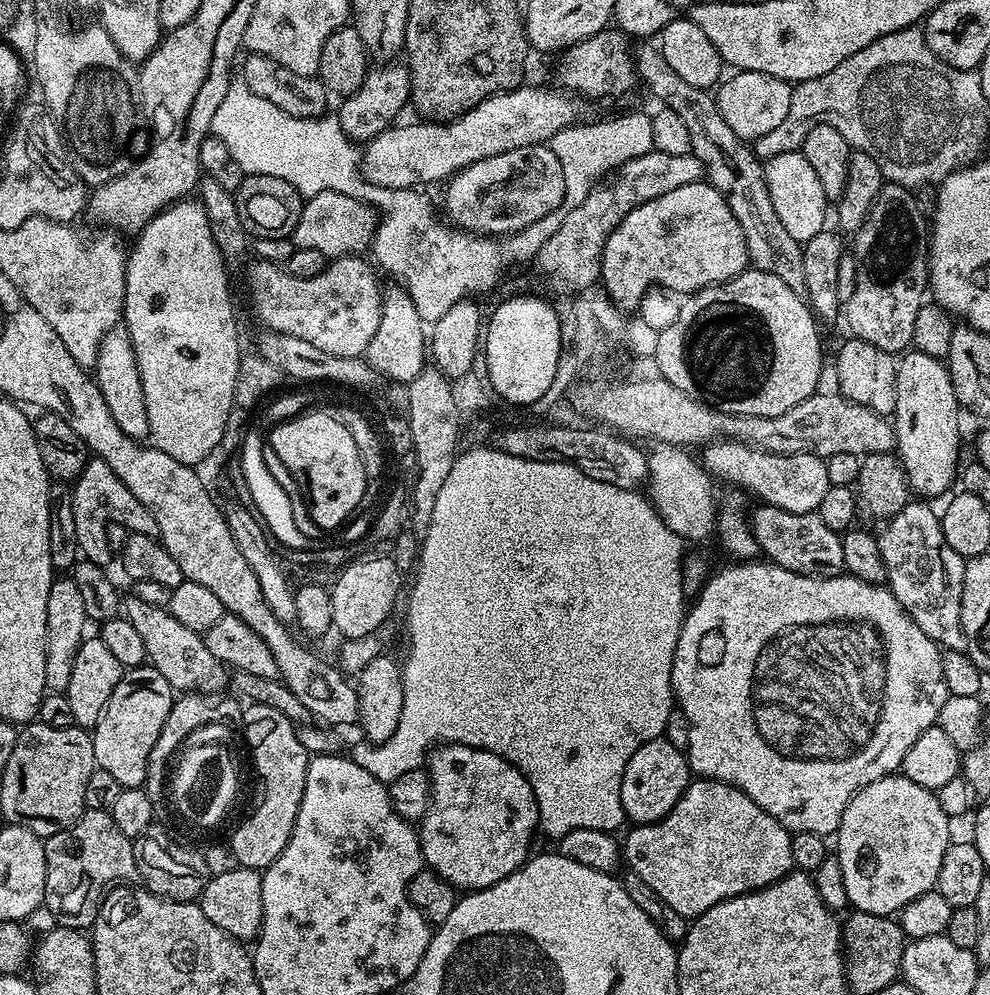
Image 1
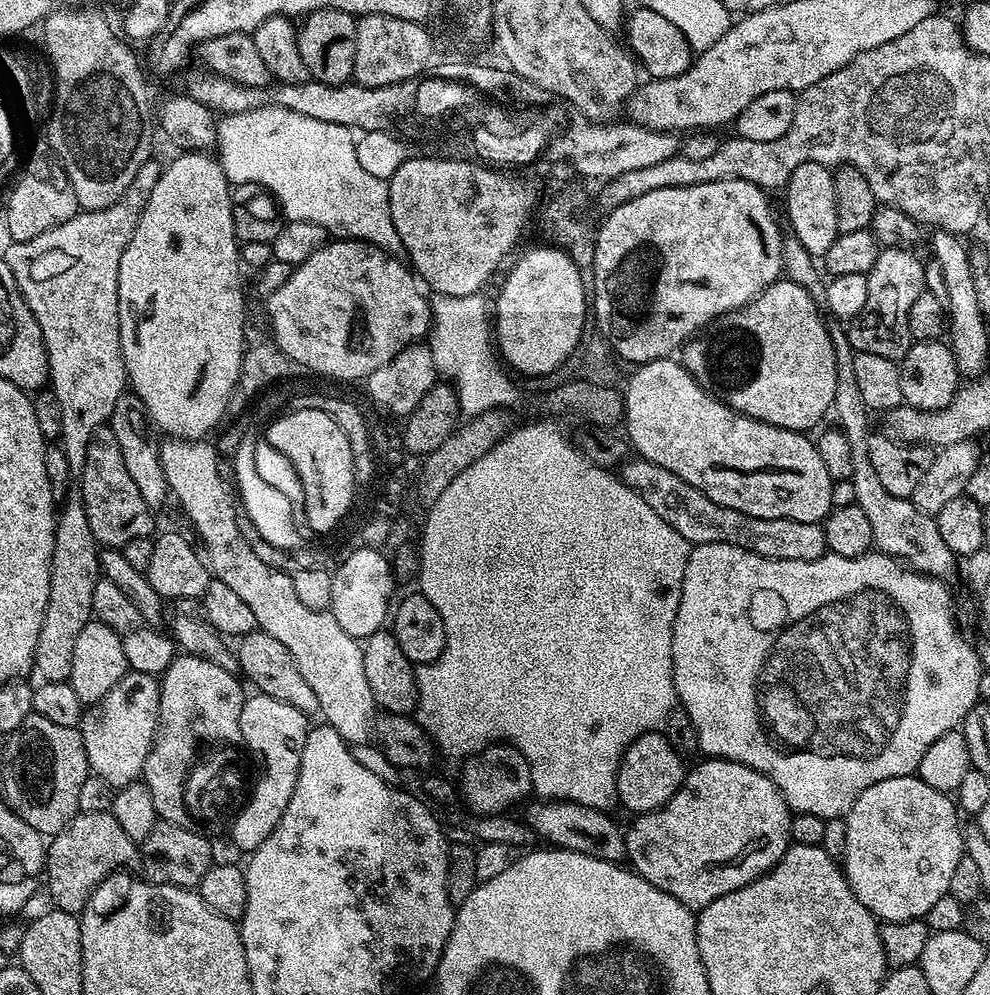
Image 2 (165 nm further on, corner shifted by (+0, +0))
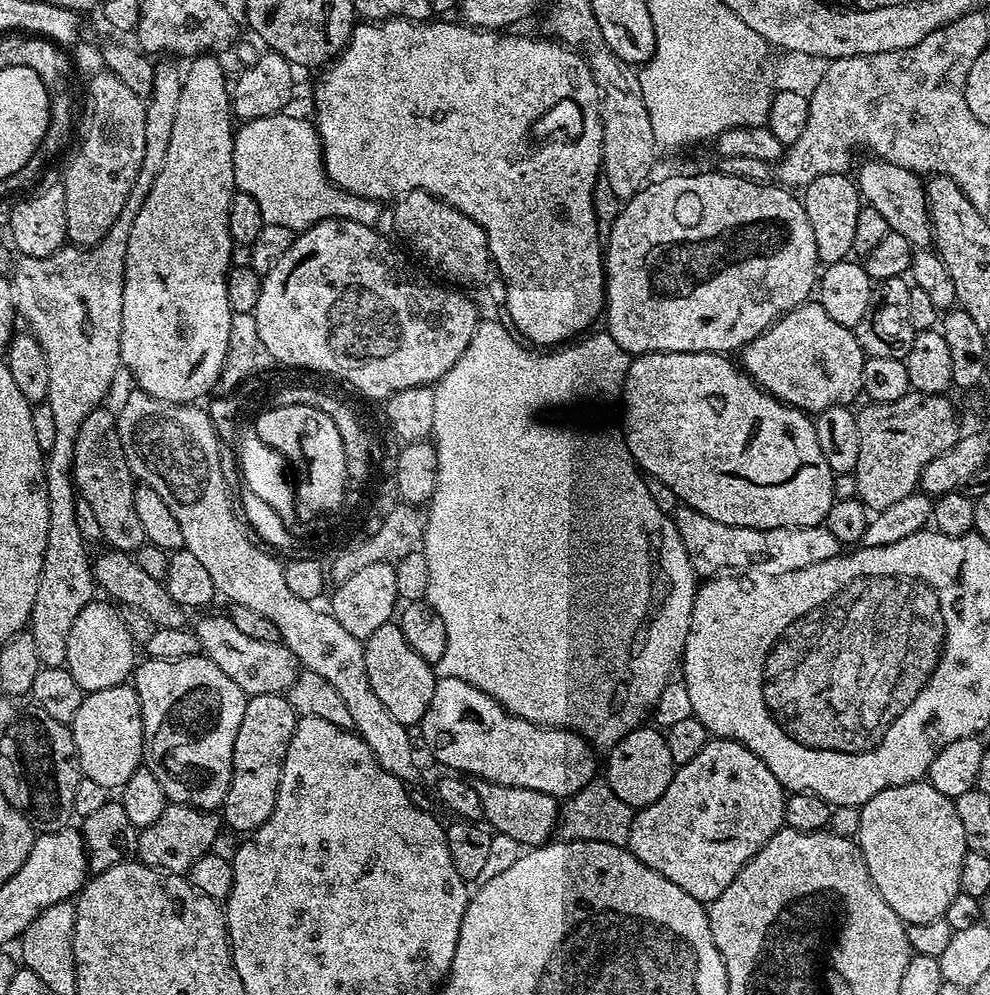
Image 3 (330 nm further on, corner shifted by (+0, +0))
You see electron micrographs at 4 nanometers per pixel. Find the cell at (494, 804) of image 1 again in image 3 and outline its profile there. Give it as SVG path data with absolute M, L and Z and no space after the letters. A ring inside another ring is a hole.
M442 676L437 679L434 698L430 698L430 706L420 720L419 727L428 728L428 748L436 752L437 762L445 764L448 767L445 769L460 774L480 772L476 774L482 774L483 779L493 780L496 784L519 784L531 786L534 790L545 790L548 772L564 772L564 796L569 798L598 776L597 753L584 737L566 728L545 728L518 718L497 704L490 694L478 690L478 686L470 686L470 682L462 678Z

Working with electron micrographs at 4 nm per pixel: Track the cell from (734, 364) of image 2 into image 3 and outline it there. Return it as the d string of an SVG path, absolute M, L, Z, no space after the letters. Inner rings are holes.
M805 302L781 316L758 338L745 344L739 356L748 377L763 392L809 414L835 404L851 405L863 388L867 399L878 404L898 402L912 388L905 361L873 356L866 359L855 331L838 326L818 302Z

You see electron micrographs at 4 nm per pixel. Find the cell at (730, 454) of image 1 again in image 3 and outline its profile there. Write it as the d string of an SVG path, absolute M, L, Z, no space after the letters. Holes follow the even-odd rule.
M647 352L635 357L629 363L622 389L622 412L624 408L622 431L632 459L653 481L656 479L658 483L665 484L680 499L681 505L693 508L695 512L701 512L706 518L714 518L714 522L739 528L794 528L823 525L826 514L830 514L833 501L834 474L830 466L826 466L826 458L822 458L822 449L818 447L818 434L813 417L802 409L783 404L781 400L774 399L770 393L763 392L748 377L743 367L735 363L732 365L728 360L731 359L719 352Z

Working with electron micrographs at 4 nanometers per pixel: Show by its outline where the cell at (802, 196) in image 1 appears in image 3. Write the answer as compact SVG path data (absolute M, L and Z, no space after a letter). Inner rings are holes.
M835 172L814 178L802 192L806 218L810 218L810 230L814 232L814 246L818 246L821 265L849 259L857 227L858 214L862 207L860 189L851 175Z

